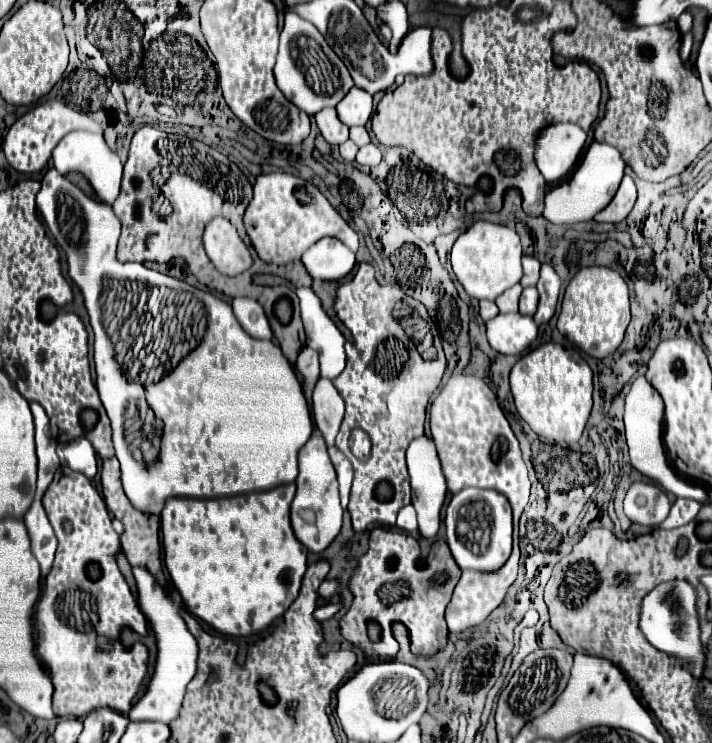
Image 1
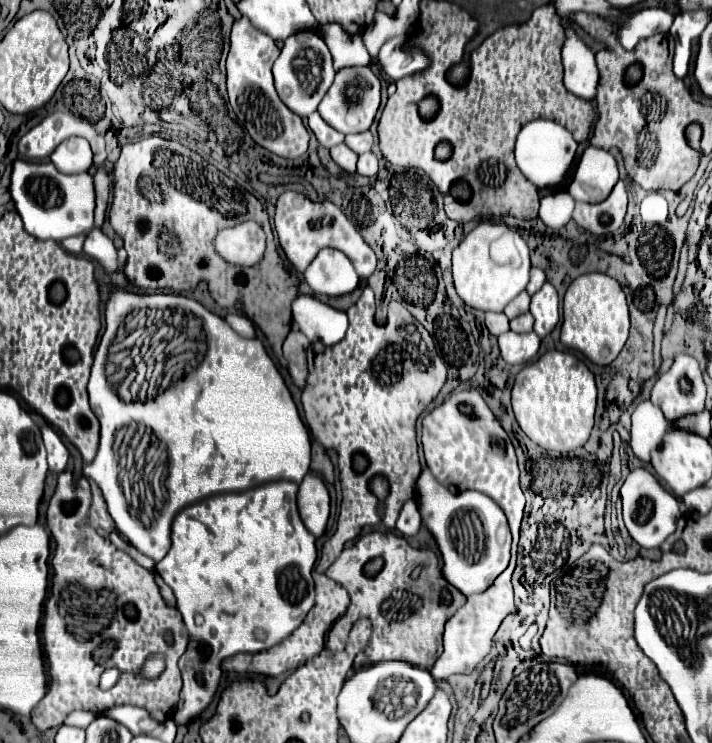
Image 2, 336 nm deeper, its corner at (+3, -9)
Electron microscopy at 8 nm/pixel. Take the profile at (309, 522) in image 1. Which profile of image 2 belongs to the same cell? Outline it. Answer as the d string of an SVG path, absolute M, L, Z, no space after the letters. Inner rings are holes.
M308 472L300 484L298 510L304 526L316 538L320 538L326 530L326 522L330 516L330 496L324 480L314 472Z

